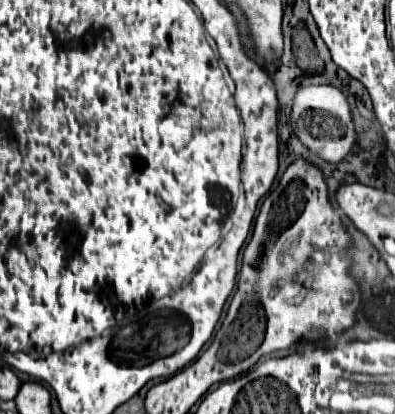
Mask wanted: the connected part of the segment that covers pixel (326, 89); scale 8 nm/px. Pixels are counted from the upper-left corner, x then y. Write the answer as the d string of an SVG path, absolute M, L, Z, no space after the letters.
M307 86L301 88L293 102L291 114L293 132L301 142L327 162L341 162L355 146L355 124L347 96L335 86Z

